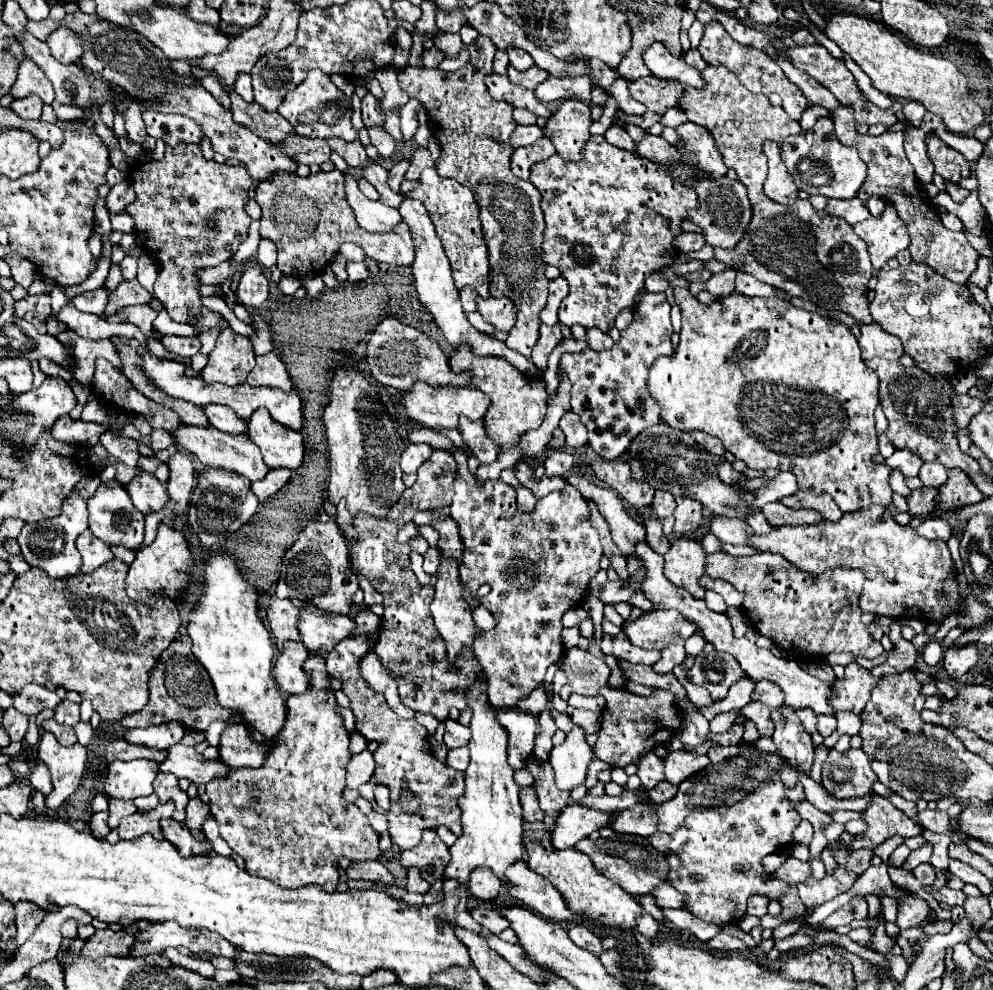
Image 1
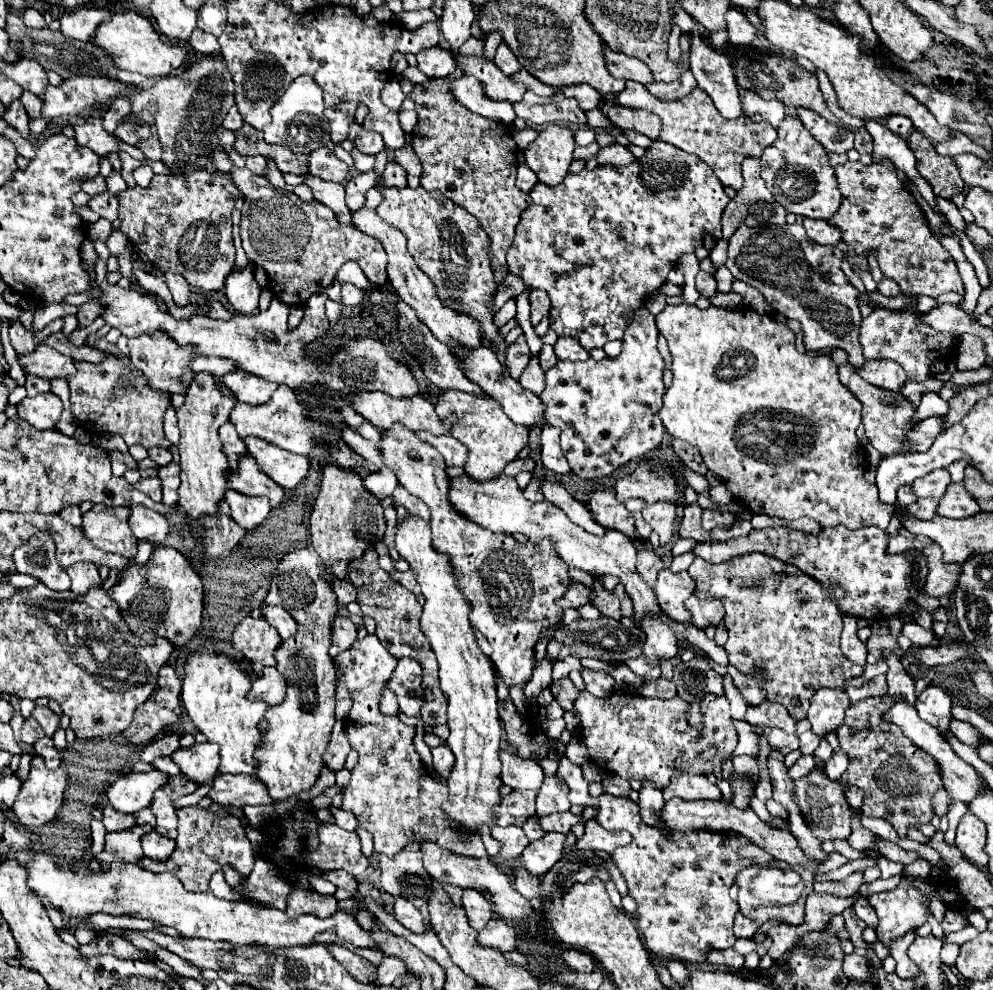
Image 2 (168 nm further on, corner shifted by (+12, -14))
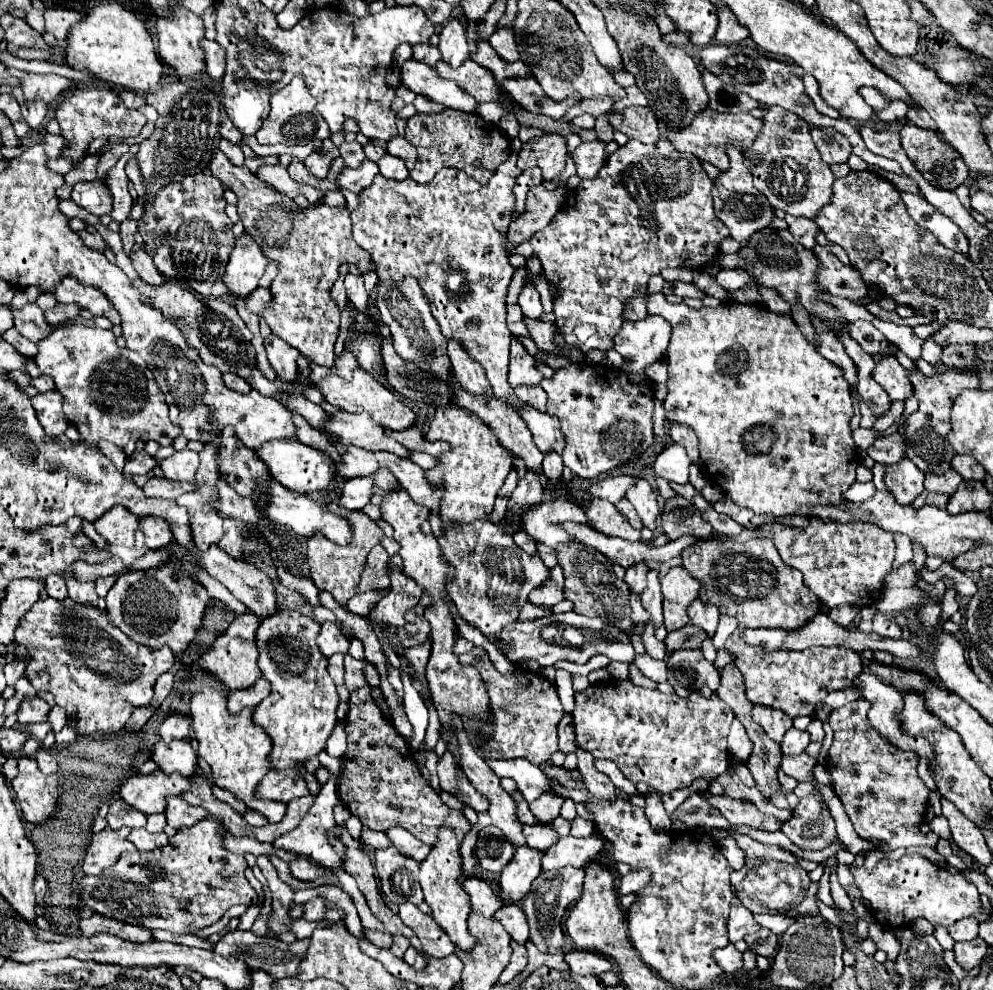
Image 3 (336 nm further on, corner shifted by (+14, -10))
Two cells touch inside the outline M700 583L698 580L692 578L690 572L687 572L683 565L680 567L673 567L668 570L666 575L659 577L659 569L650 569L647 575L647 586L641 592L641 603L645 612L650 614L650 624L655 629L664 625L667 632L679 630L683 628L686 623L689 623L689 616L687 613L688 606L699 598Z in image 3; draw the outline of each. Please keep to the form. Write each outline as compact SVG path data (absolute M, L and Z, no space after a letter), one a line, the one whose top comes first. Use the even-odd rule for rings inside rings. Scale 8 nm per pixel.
M683 565L673 567L659 577L663 594L663 625L667 632L679 630L689 623L688 606L699 598L700 583Z
M650 569L647 575L647 586L641 592L641 603L645 612L650 614L650 624L655 629L663 625L663 594L659 582L659 569Z

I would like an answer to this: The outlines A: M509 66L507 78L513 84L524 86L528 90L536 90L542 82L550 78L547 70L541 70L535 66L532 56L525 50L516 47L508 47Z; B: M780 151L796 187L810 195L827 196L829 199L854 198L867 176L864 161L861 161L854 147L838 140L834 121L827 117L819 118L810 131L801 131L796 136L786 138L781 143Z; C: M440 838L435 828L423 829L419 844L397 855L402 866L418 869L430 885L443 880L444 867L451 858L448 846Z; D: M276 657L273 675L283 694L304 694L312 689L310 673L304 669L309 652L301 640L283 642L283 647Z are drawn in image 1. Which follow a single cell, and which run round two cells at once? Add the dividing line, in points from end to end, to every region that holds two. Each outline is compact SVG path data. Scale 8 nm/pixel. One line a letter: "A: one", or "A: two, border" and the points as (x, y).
A: two, border (509, 65), (520, 70), (528, 69), (534, 65)
B: one
C: one
D: one

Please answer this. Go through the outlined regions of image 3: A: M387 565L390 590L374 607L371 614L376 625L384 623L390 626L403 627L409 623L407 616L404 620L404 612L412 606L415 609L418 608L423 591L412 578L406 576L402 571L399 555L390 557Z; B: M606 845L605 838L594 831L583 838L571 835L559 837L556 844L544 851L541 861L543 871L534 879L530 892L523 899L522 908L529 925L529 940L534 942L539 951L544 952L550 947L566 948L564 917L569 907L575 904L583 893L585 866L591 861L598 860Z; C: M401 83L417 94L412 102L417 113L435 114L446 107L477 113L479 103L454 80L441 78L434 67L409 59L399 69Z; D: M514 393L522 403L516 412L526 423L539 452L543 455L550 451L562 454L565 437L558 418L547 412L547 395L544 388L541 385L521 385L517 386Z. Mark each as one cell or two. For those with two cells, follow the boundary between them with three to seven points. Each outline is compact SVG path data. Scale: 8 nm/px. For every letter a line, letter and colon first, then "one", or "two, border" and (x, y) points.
A: one
B: two, border (584, 867), (567, 864), (557, 869), (545, 869), (543, 871)
C: two, border (417, 94), (424, 95), (445, 107)
D: two, border (522, 404), (526, 402), (542, 411), (546, 411)

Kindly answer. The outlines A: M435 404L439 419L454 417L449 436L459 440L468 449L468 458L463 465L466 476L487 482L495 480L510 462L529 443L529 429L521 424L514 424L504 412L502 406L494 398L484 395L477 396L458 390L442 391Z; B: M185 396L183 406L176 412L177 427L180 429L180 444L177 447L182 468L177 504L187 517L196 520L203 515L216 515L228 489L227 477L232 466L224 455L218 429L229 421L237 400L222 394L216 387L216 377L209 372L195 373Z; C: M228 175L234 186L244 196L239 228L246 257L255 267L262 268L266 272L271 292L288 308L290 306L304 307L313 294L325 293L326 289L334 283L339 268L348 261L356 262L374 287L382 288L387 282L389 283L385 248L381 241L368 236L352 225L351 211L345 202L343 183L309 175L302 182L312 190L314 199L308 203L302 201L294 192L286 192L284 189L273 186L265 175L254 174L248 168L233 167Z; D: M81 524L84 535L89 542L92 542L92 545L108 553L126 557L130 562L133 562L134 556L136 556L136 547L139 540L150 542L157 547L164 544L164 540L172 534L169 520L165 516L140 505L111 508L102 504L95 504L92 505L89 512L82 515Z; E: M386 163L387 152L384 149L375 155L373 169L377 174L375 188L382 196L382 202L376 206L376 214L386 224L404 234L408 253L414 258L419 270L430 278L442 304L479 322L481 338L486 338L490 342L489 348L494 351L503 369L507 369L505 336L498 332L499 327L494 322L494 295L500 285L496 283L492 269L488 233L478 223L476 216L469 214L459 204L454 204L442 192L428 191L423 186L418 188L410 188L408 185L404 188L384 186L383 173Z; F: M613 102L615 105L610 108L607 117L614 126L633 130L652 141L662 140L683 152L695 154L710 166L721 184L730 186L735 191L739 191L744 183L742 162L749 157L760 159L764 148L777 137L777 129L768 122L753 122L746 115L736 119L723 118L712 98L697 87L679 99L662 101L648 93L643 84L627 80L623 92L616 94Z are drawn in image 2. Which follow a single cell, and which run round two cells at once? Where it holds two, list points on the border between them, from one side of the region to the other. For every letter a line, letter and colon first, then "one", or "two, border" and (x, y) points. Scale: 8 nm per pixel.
A: one
B: one
C: two, border (314, 199), (326, 205), (343, 224), (351, 225)
D: two, border (131, 507), (128, 525), (132, 534), (138, 540)
E: one
F: two, border (615, 105), (620, 104), (628, 108), (645, 108), (655, 113), (661, 121), (659, 138)

